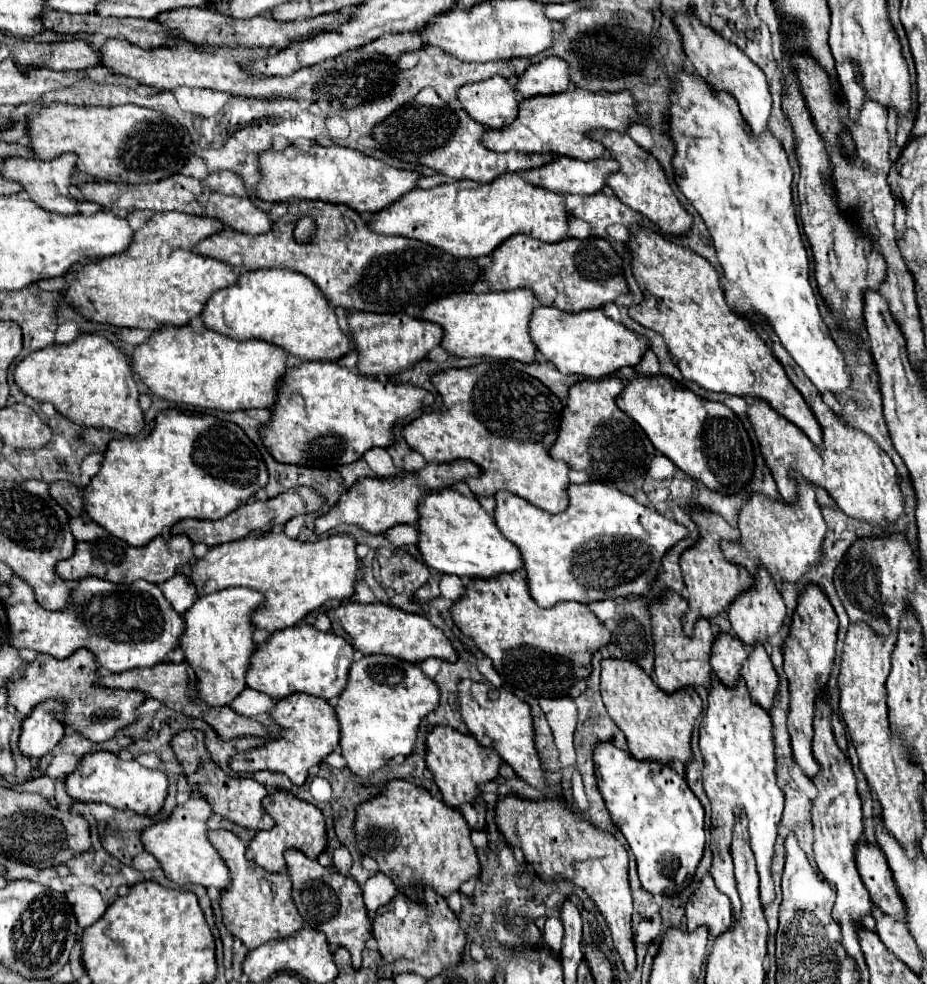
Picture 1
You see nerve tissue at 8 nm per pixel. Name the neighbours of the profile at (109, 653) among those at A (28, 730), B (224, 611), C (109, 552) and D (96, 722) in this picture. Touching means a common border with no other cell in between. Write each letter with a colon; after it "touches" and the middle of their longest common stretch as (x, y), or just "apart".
A: apart
B: touches (184, 630)
C: touches (118, 582)
D: touches (73, 653)

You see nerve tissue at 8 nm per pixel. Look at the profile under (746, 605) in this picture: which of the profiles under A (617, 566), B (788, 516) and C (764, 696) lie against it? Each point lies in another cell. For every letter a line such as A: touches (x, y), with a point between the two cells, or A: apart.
A: apart
B: touches (764, 571)
C: touches (757, 645)

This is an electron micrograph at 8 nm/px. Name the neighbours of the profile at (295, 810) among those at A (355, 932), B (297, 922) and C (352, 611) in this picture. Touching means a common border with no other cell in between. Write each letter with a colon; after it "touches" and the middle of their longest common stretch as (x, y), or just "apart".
A: touches (297, 850)
B: touches (259, 865)
C: apart

